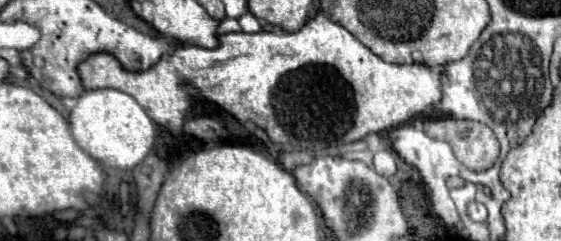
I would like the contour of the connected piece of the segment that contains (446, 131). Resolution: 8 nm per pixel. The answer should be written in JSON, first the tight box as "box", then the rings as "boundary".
{"box":[424,120,500,170],"boundary":[[[424,120],[424,132],[446,140],[456,158],[470,170],[488,170],[500,152],[500,144],[496,134],[480,122],[472,120]]]}

